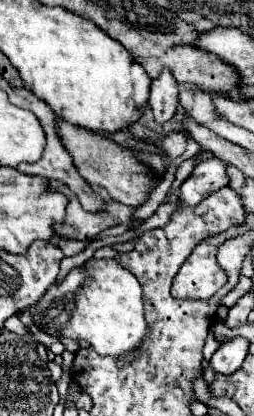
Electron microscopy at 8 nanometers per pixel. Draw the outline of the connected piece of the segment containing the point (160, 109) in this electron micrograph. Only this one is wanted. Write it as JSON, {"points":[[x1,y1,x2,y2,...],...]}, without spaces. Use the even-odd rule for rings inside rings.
{"points":[[162,70,160,78,152,80,150,108,154,112,154,120,160,124,174,116,178,108,178,82,172,78,170,70]]}

